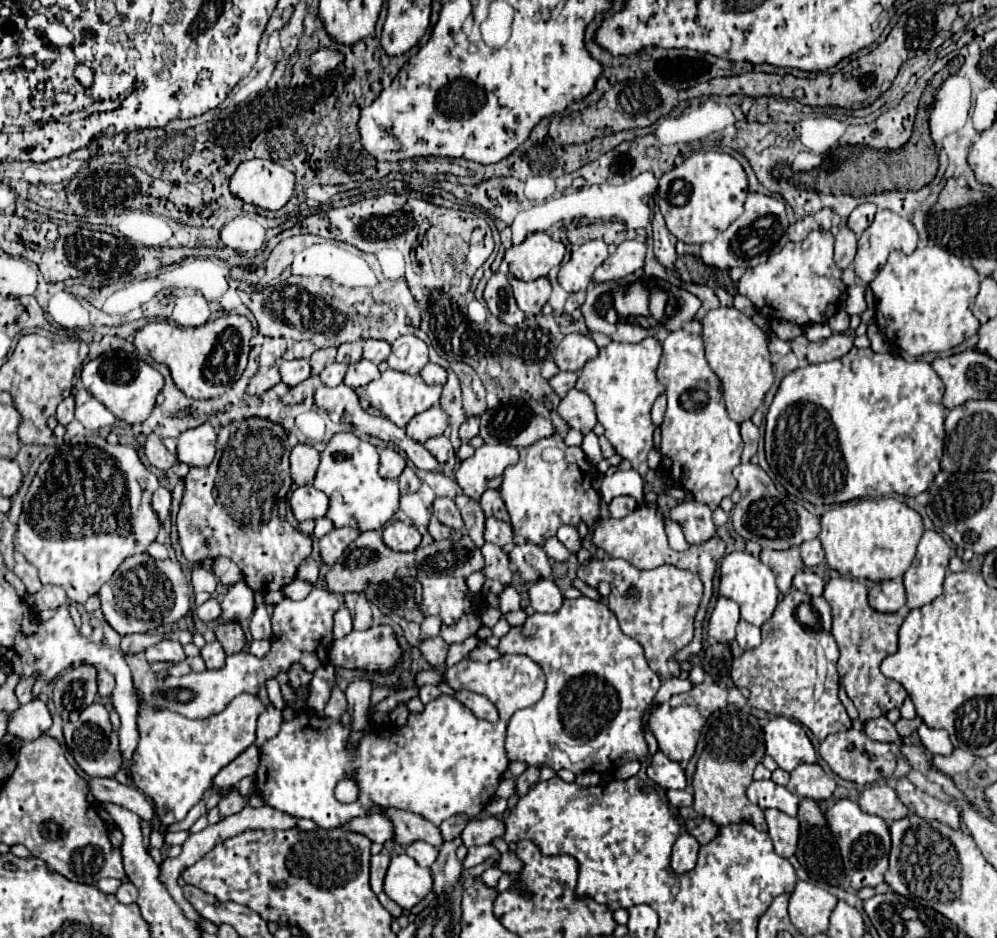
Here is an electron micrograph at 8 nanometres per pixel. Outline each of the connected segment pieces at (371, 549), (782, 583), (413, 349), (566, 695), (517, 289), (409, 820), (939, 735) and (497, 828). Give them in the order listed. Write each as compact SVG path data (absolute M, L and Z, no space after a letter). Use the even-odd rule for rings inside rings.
M367 531L361 533L343 553L343 557L329 569L325 575L327 589L331 593L347 593L347 591L357 591L361 593L367 583L381 583L389 579L401 579L401 577L415 577L417 575L417 565L415 565L415 555L413 553L397 553L391 551L389 547L383 545L381 533L377 531Z
M791 547L785 551L775 551L775 549L761 549L761 561L769 565L777 577L777 587L781 593L787 593L791 587L791 579L801 567L801 557L799 557L799 547Z
M403 335L391 345L391 355L387 357L391 369L417 375L427 363L427 345L415 335Z
M587 597L565 599L563 607L553 615L535 613L533 617L527 617L527 621L521 627L511 627L511 631L501 639L499 651L503 655L505 653L529 655L529 659L533 659L547 677L543 697L535 705L519 709L509 721L505 749L511 761L525 761L535 767L545 765L551 769L569 767L581 773L585 769L591 769L593 765L601 765L605 771L615 771L627 761L647 759L647 743L641 733L641 717L649 707L651 699L655 697L657 689L661 687L661 679L645 663L643 649L639 647L639 643L623 635L617 617L609 611L605 601L593 601ZM559 743L589 745L593 753L579 763L571 763L567 753L559 749Z
M509 277L511 287L513 287L513 295L515 301L519 305L519 309L525 315L537 315L541 313L541 307L549 301L551 295L551 283L547 277L535 279L535 281L519 281L515 277Z
M383 809L383 813L393 821L395 825L395 841L401 845L409 845L413 841L425 841L433 847L441 847L443 839L437 825L431 825L431 821L399 809Z
M921 725L917 729L919 737L921 737L921 743L925 745L927 751L931 753L939 753L939 755L951 755L953 753L953 745L951 745L951 739L947 735L945 729L929 729L927 725Z
M481 817L467 823L467 827L461 833L465 847L475 847L483 843L493 843L495 839L501 839L505 833L505 821L499 817Z

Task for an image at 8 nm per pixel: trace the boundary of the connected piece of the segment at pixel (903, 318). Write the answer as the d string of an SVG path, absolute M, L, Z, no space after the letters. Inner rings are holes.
M941 245L918 246L911 255L893 251L885 263L885 267L877 273L877 277L869 283L873 295L877 297L877 313L875 321L879 329L887 335L889 343L903 349L909 355L923 353L941 353L959 345L963 339L971 337L979 329L979 321L971 313L971 301L975 301L979 291L979 275L971 265L961 263L961 257L949 253Z

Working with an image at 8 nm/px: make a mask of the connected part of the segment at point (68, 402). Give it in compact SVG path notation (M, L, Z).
M72 395L65 398L57 407L55 417L62 425L69 424L74 419L75 400Z

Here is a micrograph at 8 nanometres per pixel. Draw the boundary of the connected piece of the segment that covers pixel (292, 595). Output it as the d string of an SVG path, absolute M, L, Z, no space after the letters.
M295 579L291 581L289 585L283 587L283 593L289 597L289 599L303 599L309 595L309 591L313 589L313 583L309 581L301 581L301 579Z

